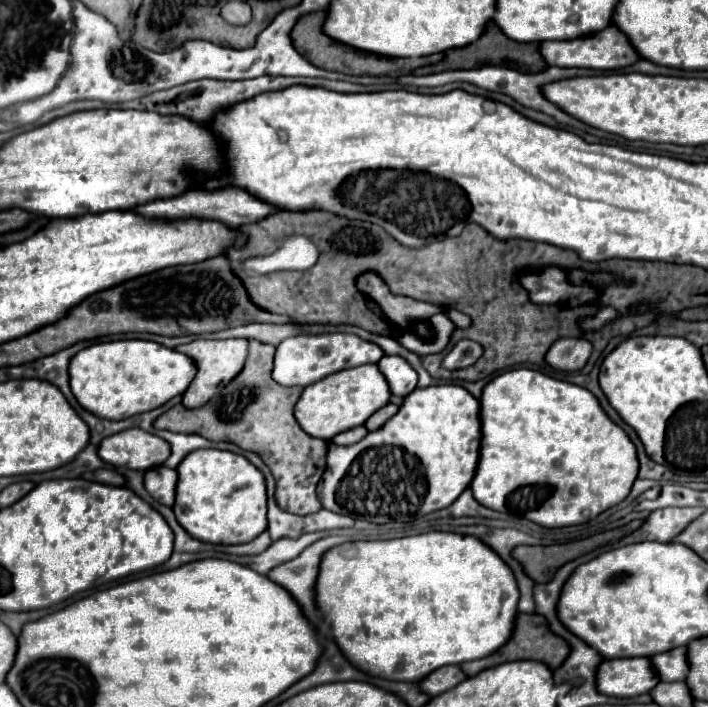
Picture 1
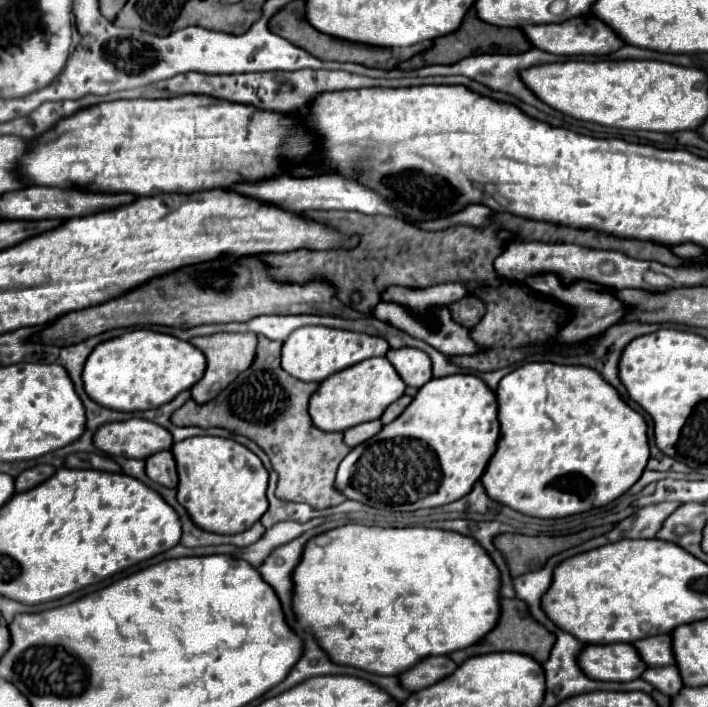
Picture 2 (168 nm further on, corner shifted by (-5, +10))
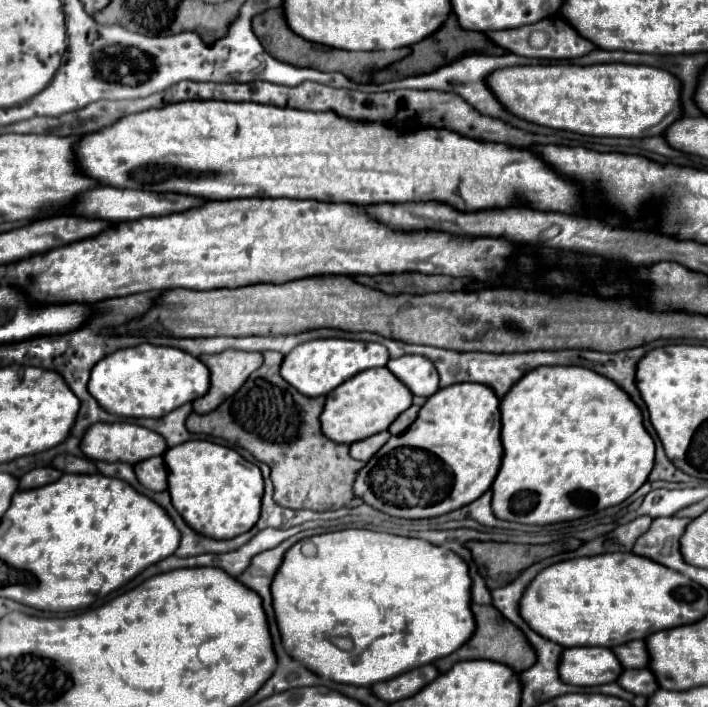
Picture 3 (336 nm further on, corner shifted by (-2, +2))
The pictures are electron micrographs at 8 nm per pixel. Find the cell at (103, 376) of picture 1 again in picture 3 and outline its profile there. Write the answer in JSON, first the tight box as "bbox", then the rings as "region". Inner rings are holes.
{"bbox":[91,344,209,418],"region":[[[139,344],[133,348],[121,348],[95,364],[95,372],[91,372],[91,396],[107,408],[107,412],[125,416],[125,418],[163,418],[167,412],[205,396],[209,390],[209,372],[207,366],[191,356],[185,350],[171,348],[171,346],[153,346],[153,344]]]}

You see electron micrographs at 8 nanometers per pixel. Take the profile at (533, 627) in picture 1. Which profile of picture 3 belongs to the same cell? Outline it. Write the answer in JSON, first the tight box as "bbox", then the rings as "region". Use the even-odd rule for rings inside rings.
{"bbox":[451,604,537,672],"region":[[[473,604],[471,612],[475,616],[475,632],[461,648],[457,648],[451,654],[451,660],[459,662],[459,660],[471,660],[471,658],[477,660],[479,658],[479,660],[493,660],[493,662],[501,662],[501,664],[505,662],[505,666],[509,666],[513,672],[523,672],[535,664],[535,660],[537,660],[535,652],[527,644],[523,632],[517,626],[513,626],[509,620],[505,620],[499,610],[495,610],[493,606]]]}

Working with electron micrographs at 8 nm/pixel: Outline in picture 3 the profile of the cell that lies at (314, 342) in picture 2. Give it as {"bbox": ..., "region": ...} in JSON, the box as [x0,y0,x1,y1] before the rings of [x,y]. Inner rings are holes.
{"bbox":[281,338,389,396],"region":[[[319,338],[293,348],[289,356],[285,356],[281,364],[281,376],[295,386],[305,396],[327,396],[331,390],[341,386],[345,380],[353,378],[355,374],[379,368],[389,362],[389,352],[379,342],[355,342],[343,338]]]}

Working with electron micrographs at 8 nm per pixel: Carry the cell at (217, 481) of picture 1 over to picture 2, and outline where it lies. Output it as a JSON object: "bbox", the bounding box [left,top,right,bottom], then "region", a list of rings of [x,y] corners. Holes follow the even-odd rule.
{"bbox":[172,436,268,534],"region":[[[196,436],[172,446],[178,464],[178,502],[188,510],[198,528],[214,534],[248,530],[268,510],[268,472],[262,460],[246,446],[216,436]]]}

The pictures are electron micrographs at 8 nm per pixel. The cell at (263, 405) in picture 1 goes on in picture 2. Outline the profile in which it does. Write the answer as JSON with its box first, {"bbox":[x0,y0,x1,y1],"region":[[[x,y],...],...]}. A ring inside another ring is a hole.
{"bbox":[170,334,350,510],"region":[[[260,334],[256,348],[258,354],[248,370],[244,370],[226,390],[222,390],[218,398],[206,404],[188,400],[172,414],[170,420],[176,426],[218,426],[254,440],[268,454],[274,470],[278,472],[276,496],[280,500],[300,500],[318,510],[330,508],[346,500],[338,490],[334,490],[334,472],[350,448],[342,442],[342,432],[322,432],[312,424],[308,416],[308,398],[318,388],[318,384],[302,382],[282,370],[280,348],[280,342],[268,340]]]}

